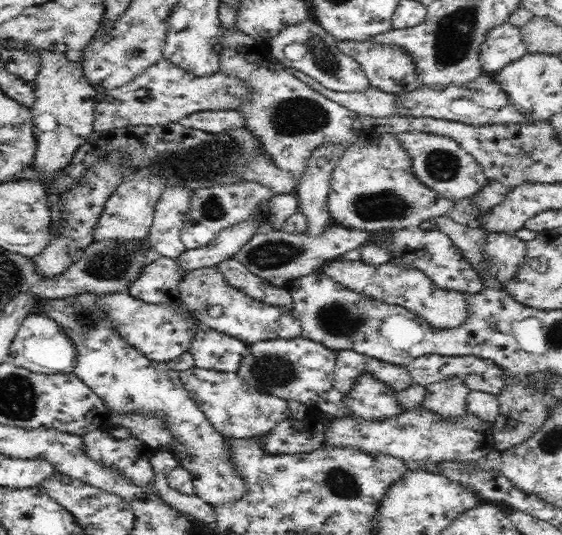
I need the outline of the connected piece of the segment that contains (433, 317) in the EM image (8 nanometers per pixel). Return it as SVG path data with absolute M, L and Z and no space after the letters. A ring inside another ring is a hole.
M336 259L322 269L332 279L343 287L355 291L360 295L372 298L387 305L399 305L414 312L430 327L438 330L448 330L462 325L465 318L465 303L463 294L445 290L433 284L433 281L418 270L402 270L392 263L384 263L380 267L366 265L362 260L341 261Z

